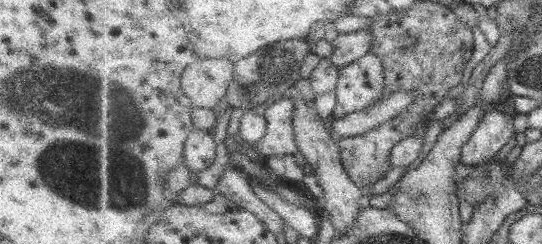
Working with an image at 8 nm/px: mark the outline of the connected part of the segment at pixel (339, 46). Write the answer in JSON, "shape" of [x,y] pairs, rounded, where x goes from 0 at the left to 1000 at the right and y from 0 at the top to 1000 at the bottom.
{"shape":[[[675,123],[627,139],[609,180],[613,221],[607,238],[629,283],[685,217],[688,143]]]}

